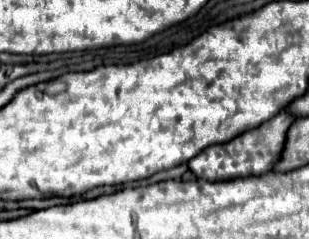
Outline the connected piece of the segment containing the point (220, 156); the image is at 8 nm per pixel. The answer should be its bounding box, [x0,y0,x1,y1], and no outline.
[187,115,291,181]

